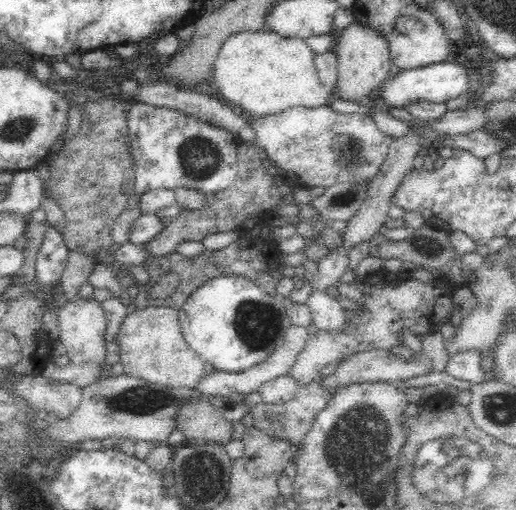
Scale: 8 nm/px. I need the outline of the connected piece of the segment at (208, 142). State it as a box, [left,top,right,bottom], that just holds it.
[127,103,243,195]

